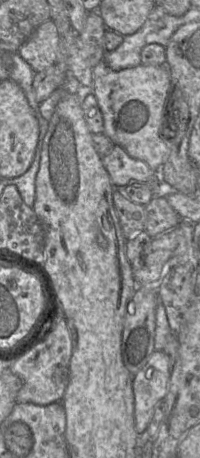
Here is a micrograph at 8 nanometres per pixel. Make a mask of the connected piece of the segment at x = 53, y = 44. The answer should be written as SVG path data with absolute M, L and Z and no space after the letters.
M48 20L37 27L18 53L35 72L40 72L55 62L59 44L57 27L52 20Z

